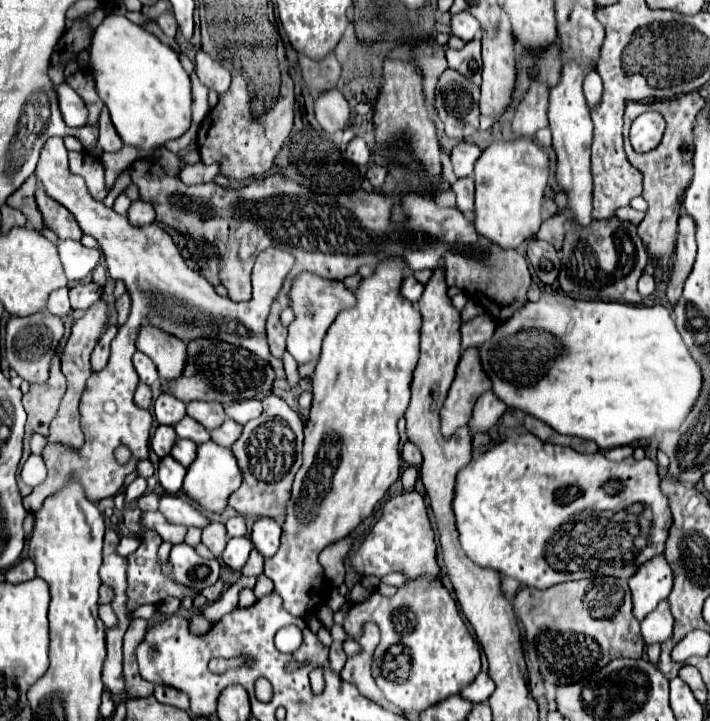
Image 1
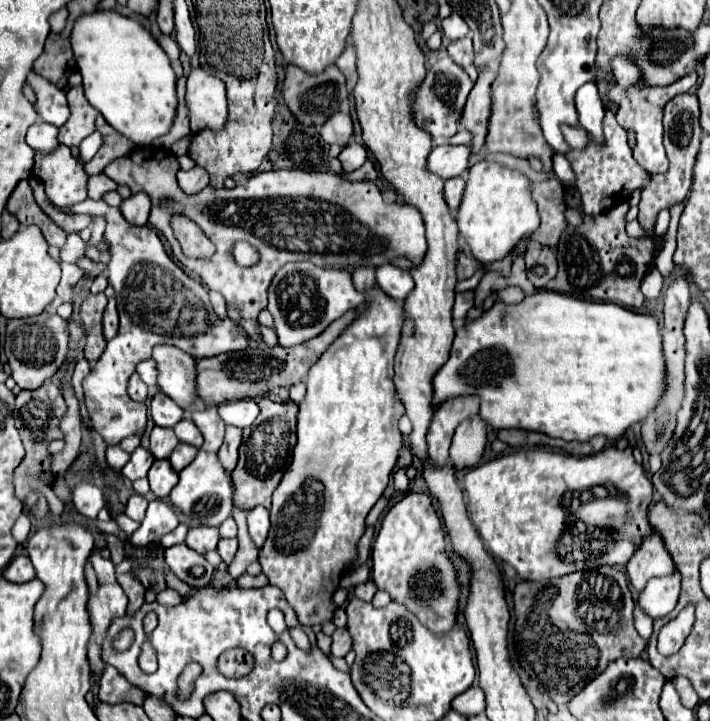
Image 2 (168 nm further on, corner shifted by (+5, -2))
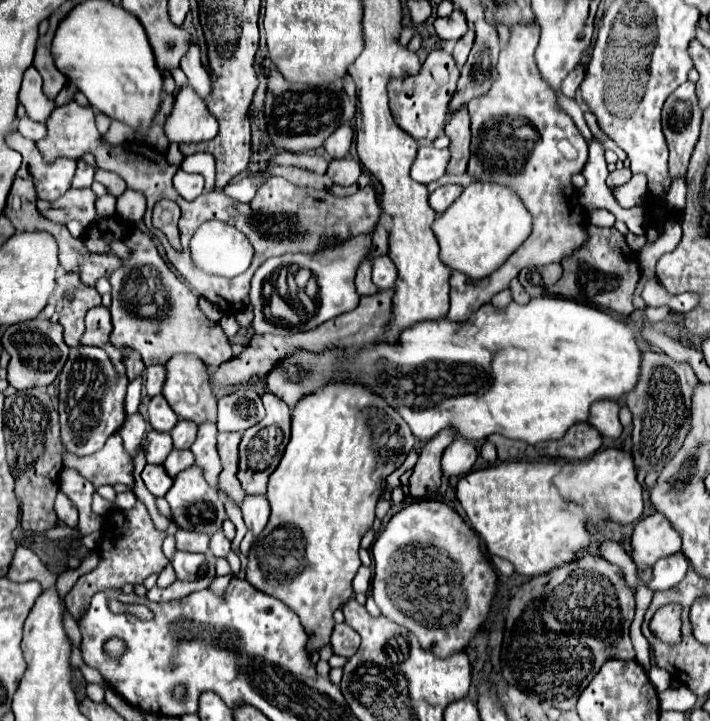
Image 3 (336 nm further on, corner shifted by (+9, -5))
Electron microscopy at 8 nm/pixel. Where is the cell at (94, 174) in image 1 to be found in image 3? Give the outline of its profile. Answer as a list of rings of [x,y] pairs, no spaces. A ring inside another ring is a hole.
[[[11,132],[7,136],[7,144],[13,150],[21,152],[23,164],[19,176],[29,178],[35,184],[37,196],[41,200],[55,202],[71,188],[77,162],[69,158],[57,158],[57,162],[45,162],[43,154],[37,150],[37,144],[33,140],[23,138],[19,132]]]

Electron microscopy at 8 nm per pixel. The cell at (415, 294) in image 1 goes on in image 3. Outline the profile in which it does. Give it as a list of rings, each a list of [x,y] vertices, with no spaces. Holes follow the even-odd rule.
[[[379,256],[373,260],[373,284],[379,290],[389,290],[395,288],[395,280],[397,280],[397,268],[391,262],[389,256]]]

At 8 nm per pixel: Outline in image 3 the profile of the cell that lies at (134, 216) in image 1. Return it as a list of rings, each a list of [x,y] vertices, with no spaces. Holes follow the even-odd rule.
[[[125,190],[117,198],[117,214],[123,220],[129,220],[131,224],[141,222],[143,214],[145,214],[145,196],[135,190]]]

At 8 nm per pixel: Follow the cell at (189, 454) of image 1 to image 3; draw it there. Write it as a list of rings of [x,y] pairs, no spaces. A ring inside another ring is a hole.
[[[173,450],[165,460],[165,470],[171,478],[175,478],[181,470],[193,466],[193,452],[191,450]]]

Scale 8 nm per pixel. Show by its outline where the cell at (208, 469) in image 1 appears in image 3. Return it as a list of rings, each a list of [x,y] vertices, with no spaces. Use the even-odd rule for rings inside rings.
[[[193,464],[191,468],[187,468],[187,470],[183,470],[181,474],[175,476],[171,490],[165,494],[165,500],[169,502],[173,522],[175,522],[179,528],[193,530],[193,532],[215,534],[215,532],[221,528],[221,524],[223,524],[225,508],[223,508],[223,502],[219,500],[219,492],[213,490],[213,488],[205,482],[205,478],[203,478],[203,474],[201,474],[201,468],[199,468],[197,464]]]

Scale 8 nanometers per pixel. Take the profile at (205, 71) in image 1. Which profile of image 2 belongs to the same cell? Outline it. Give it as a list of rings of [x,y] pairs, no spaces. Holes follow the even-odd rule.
[[[193,69],[187,77],[185,103],[189,109],[191,133],[211,129],[221,131],[227,123],[227,99],[225,85],[205,73],[203,69]]]

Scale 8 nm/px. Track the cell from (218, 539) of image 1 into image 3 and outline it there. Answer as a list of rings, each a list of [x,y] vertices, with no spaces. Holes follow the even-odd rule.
[[[179,528],[175,538],[177,538],[177,550],[183,550],[183,552],[207,552],[209,548],[209,534],[189,532]]]

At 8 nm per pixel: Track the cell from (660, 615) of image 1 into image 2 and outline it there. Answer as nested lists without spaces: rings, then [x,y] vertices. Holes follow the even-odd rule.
[[[679,571],[665,575],[665,577],[649,579],[649,583],[645,585],[645,589],[639,595],[639,605],[645,609],[649,617],[653,619],[663,617],[675,609],[679,589],[681,589]]]

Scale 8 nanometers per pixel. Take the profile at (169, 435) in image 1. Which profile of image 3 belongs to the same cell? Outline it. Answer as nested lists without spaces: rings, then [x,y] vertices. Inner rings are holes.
[[[151,430],[145,438],[145,458],[149,464],[163,464],[169,452],[173,450],[171,438],[167,432]]]

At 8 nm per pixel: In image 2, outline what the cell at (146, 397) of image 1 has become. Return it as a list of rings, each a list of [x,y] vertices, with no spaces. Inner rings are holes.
[[[133,373],[129,379],[129,395],[133,401],[145,401],[147,399],[147,387],[137,373]]]

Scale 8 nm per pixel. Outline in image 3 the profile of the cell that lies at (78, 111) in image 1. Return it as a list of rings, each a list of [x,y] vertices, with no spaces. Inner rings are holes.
[[[31,66],[25,70],[23,76],[23,84],[21,84],[21,92],[19,92],[19,102],[23,104],[27,116],[35,122],[47,122],[49,114],[57,108],[55,100],[47,98],[43,92],[43,80],[39,76],[39,72]]]

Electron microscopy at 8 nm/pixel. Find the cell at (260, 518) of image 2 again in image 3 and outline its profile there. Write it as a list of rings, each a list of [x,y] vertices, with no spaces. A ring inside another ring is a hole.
[[[245,496],[241,504],[243,520],[247,530],[253,532],[253,536],[259,536],[269,520],[269,502],[265,496]]]

